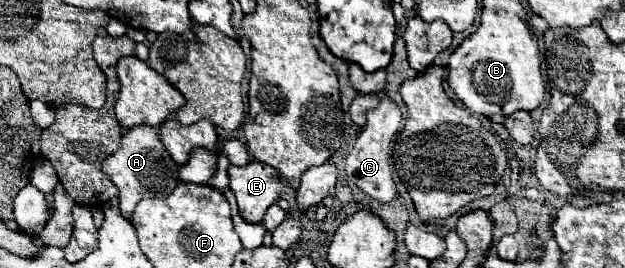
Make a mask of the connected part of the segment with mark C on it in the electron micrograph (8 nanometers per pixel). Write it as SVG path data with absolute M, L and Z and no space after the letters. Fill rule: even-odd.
M383 97L377 105L377 109L369 111L367 115L367 125L361 129L355 147L351 149L351 153L345 159L345 173L347 177L367 195L371 195L377 201L383 203L391 203L399 193L395 189L395 181L393 181L393 173L391 173L391 155L392 145L395 135L401 133L403 127L403 111L389 101L389 97Z

